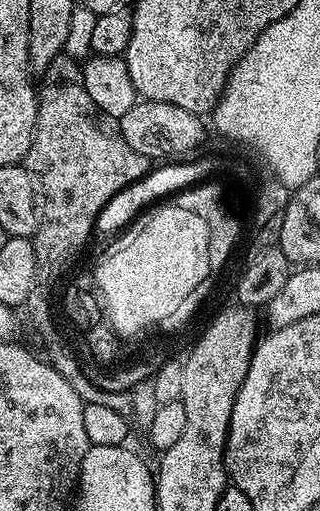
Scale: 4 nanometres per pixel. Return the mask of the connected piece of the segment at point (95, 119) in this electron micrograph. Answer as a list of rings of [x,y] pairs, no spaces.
[[[66,53],[59,54],[49,64],[47,70],[42,71],[41,81],[37,86],[37,93],[39,95],[39,111],[37,112],[37,124],[35,125],[35,135],[31,141],[31,147],[25,159],[25,165],[31,171],[34,181],[37,183],[38,189],[41,191],[41,198],[47,201],[47,207],[42,207],[41,221],[35,227],[33,241],[35,243],[35,255],[39,261],[40,267],[47,268],[47,266],[59,266],[66,258],[71,258],[83,245],[87,242],[87,237],[92,236],[95,230],[95,222],[98,220],[98,214],[113,197],[117,196],[125,187],[133,185],[134,182],[141,180],[152,169],[152,159],[145,157],[141,152],[133,152],[133,148],[129,148],[129,144],[125,144],[125,136],[121,136],[119,131],[119,123],[116,119],[111,118],[105,112],[101,112],[97,108],[97,104],[93,104],[93,100],[89,100],[89,92],[85,92],[85,80],[83,79],[83,67],[76,59],[71,58]]]

